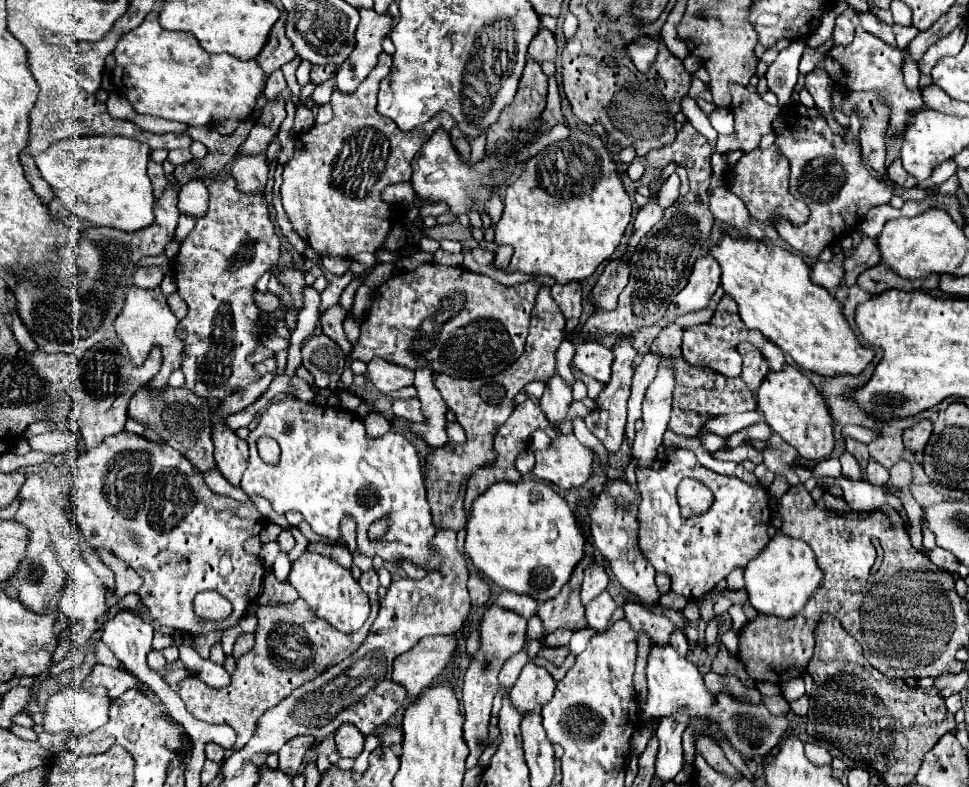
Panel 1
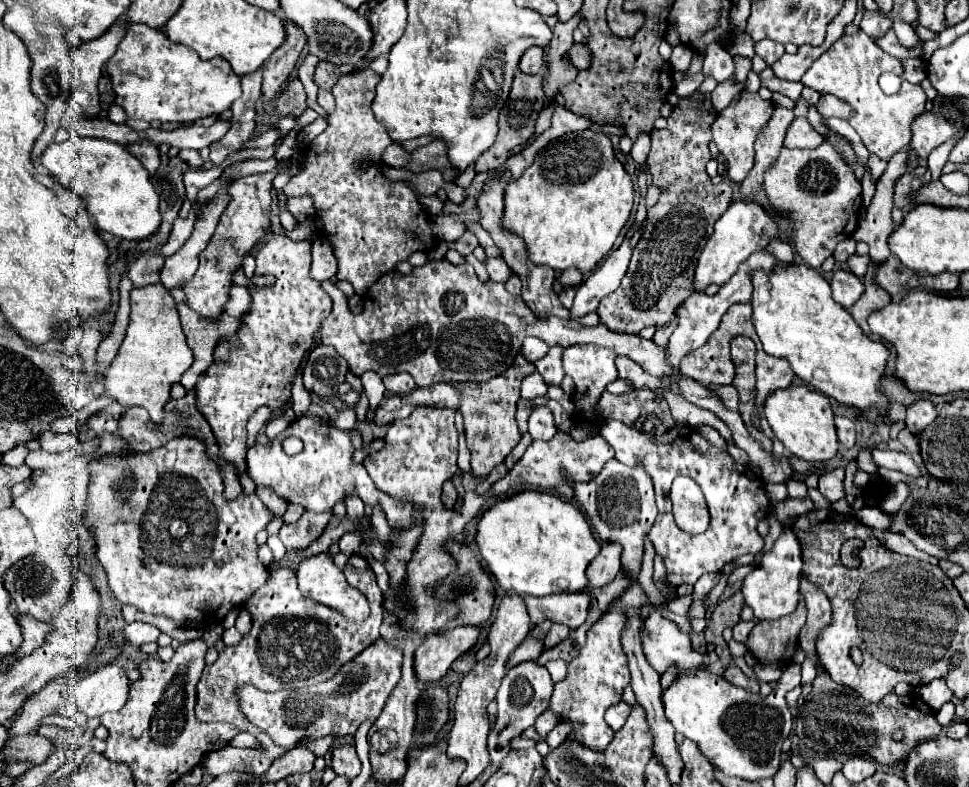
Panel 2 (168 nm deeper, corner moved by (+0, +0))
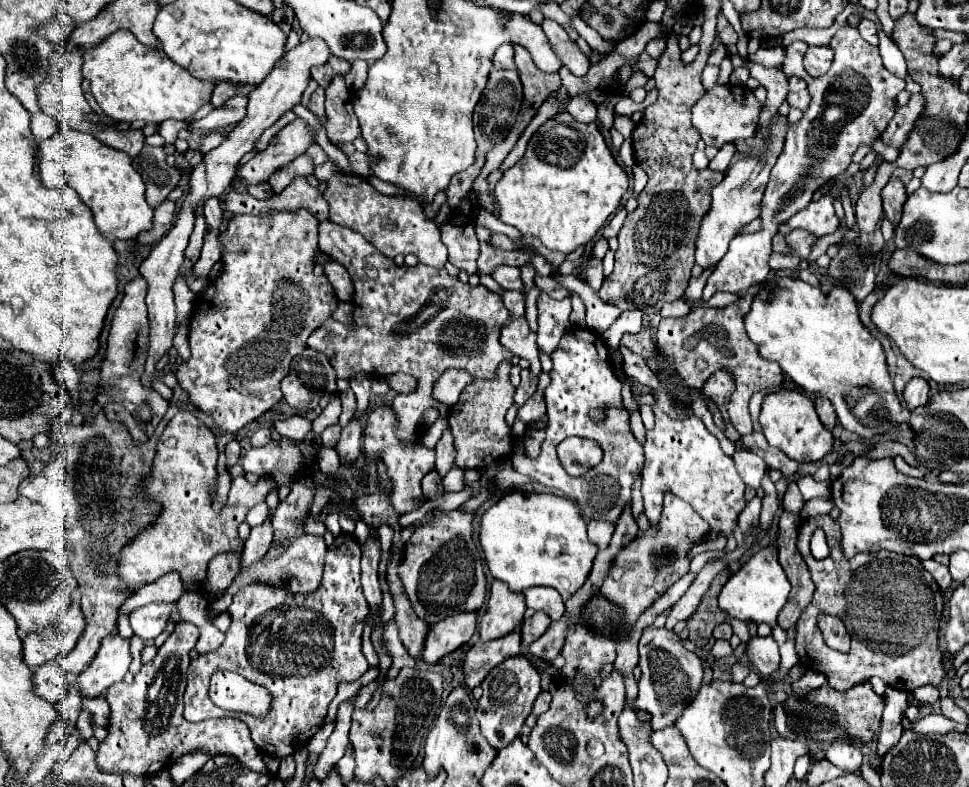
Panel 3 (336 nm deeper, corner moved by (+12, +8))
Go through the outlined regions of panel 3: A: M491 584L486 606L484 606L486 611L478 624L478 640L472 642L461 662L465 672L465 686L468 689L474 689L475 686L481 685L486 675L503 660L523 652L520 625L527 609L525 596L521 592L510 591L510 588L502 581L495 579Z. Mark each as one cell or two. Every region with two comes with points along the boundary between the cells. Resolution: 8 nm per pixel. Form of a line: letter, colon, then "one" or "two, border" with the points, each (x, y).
A: two, border (519, 626), (488, 642), (478, 640)

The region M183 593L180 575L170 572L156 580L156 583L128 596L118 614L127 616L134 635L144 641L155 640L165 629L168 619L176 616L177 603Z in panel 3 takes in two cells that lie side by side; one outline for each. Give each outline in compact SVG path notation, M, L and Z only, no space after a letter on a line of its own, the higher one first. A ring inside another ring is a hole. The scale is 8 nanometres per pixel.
M177 572L165 574L156 583L140 588L132 596L128 596L118 611L119 616L129 616L133 610L147 606L150 603L178 603L184 593L182 579Z
M150 603L133 610L127 617L133 634L145 640L155 640L165 629L168 619L177 613L177 603Z

